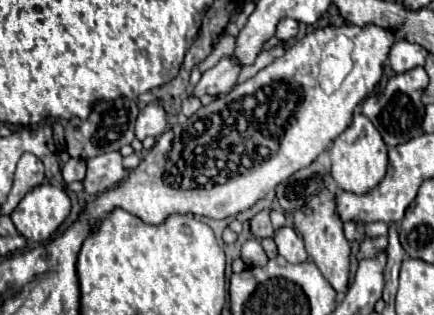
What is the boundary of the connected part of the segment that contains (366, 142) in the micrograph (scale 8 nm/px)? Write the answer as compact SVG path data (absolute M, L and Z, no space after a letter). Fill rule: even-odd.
M356 109L354 117L352 117L352 125L334 141L334 145L330 147L330 161L332 161L332 179L336 181L336 185L342 191L352 191L356 195L364 195L368 191L372 191L372 187L376 187L376 183L380 183L380 179L384 179L386 175L386 167L388 167L388 155L386 155L386 145L380 137L380 133L376 131L376 127L360 113L360 109ZM366 131L366 137L360 139L358 135Z

